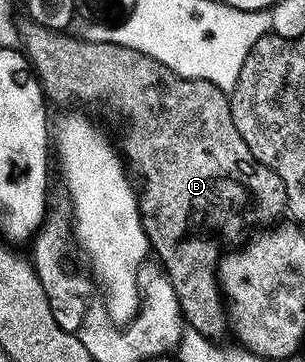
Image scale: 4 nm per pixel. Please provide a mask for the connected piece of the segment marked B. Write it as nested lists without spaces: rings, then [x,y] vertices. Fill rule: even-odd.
[[[31,21],[21,22],[19,28],[19,46],[28,56],[40,87],[51,102],[53,99],[56,103],[72,103],[82,99],[86,103],[96,103],[101,99],[108,103],[110,110],[124,118],[125,135],[120,143],[118,139],[118,147],[134,175],[136,170],[140,220],[144,222],[151,250],[160,258],[159,266],[178,297],[180,313],[187,326],[208,339],[222,340],[224,331],[226,335],[229,330],[230,320],[220,294],[216,266],[225,248],[239,244],[245,238],[247,227],[263,228],[285,214],[288,194],[286,185],[282,185],[282,177],[256,162],[254,153],[250,153],[246,141],[242,141],[242,133],[238,133],[238,125],[234,125],[229,96],[210,81],[176,75],[166,69],[166,65],[126,45],[107,41],[87,43],[84,39],[75,39],[71,33],[51,31]]]

